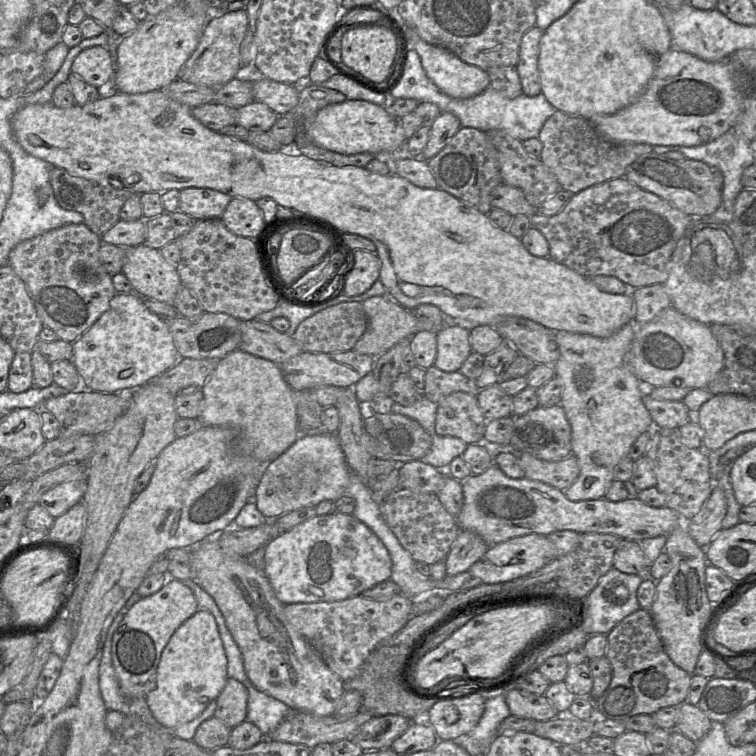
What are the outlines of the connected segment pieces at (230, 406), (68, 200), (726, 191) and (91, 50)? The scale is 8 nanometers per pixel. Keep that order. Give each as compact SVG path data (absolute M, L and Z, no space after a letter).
M237 349L219 360L201 390L203 402L199 425L233 428L242 440L242 454L250 455L262 463L270 463L299 437L294 391L285 381L279 366L270 360Z
M52 167L49 182L59 206L82 214L84 217L83 223L99 236L120 220L119 213L123 204L133 195L129 190L103 186L95 181L71 175L65 169L57 167Z
M730 129L713 141L698 146L653 146L653 153L664 155L667 152L679 152L684 154L688 159L698 160L709 165L713 170L719 170L723 175L722 202L718 210L712 215L714 219L723 223L732 223L734 204L739 193L743 190L741 177L744 169L754 163L753 152L750 142L737 137Z
M88 47L74 60L72 73L98 89L106 89L114 77L115 60L106 47Z

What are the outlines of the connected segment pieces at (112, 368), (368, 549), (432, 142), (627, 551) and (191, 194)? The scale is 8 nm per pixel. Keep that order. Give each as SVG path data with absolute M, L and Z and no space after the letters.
M116 292L110 300L108 309L72 343L72 347L72 362L81 379L80 387L108 394L136 390L169 370L180 358L167 322L150 311L135 292Z
M352 514L314 516L275 535L266 545L263 572L284 604L345 600L391 578L392 560L379 537Z
M441 112L433 122L430 137L421 158L428 161L439 153L462 127L457 116L450 112Z
M623 539L614 554L613 567L627 574L639 575L643 580L650 578L648 562L640 542Z
M210 188L179 191L178 210L197 220L220 219L232 197Z

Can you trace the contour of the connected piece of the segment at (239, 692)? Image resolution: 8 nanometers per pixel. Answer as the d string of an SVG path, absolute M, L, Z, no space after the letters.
M228 677L216 702L214 716L231 729L247 720L248 690L240 681Z

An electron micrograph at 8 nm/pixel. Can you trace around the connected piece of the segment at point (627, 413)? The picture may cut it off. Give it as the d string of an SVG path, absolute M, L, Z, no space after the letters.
M627 323L614 334L599 338L588 334L555 331L555 341L559 348L559 358L554 363L555 376L562 381L560 405L571 425L572 454L577 458L580 473L576 481L565 491L571 501L597 500L605 498L608 487L614 478L616 465L629 456L631 446L643 432L652 430L654 423L644 405L646 387L635 376L627 364L637 325Z

